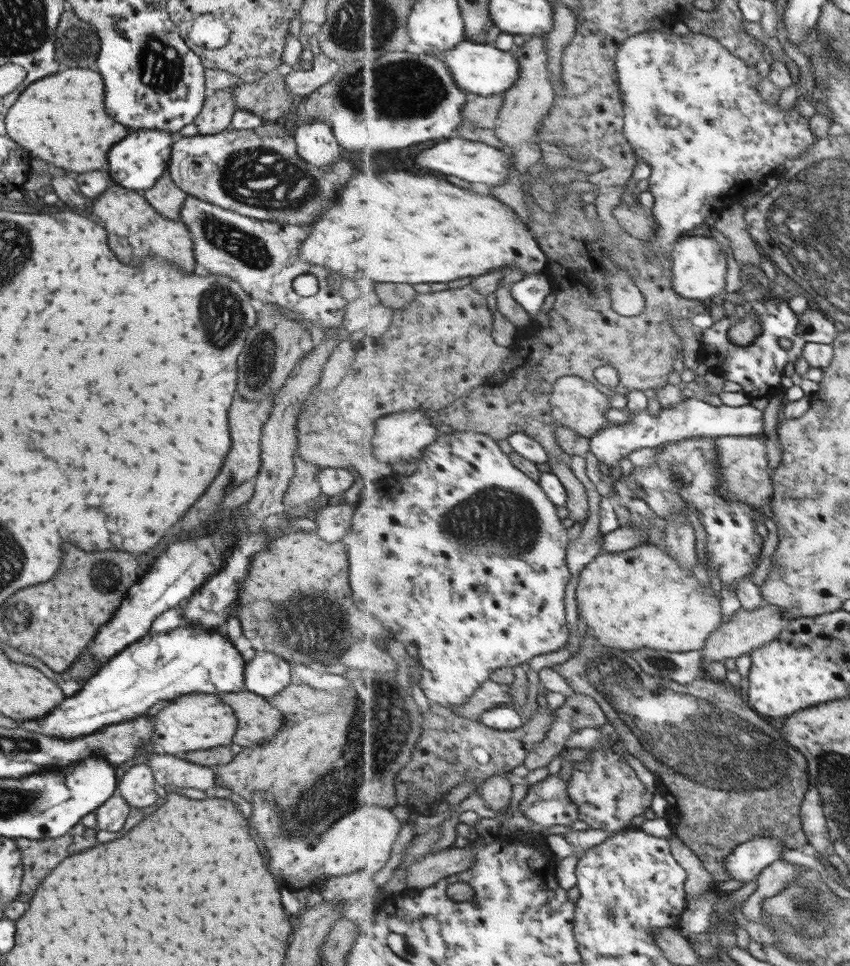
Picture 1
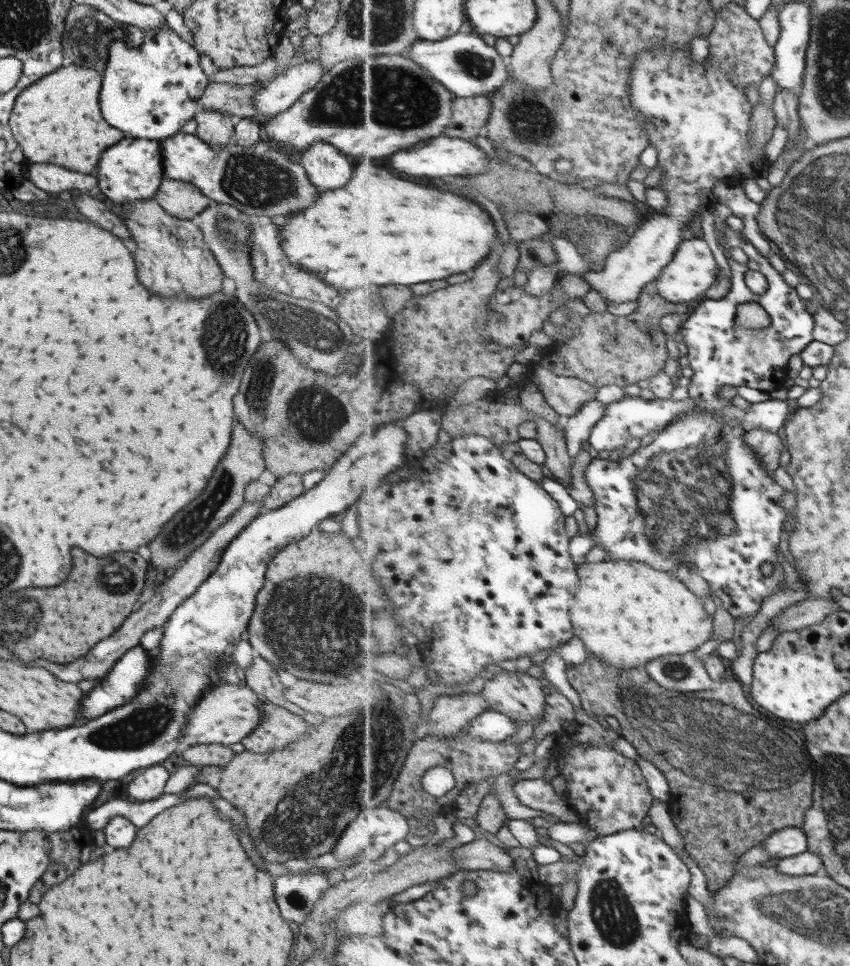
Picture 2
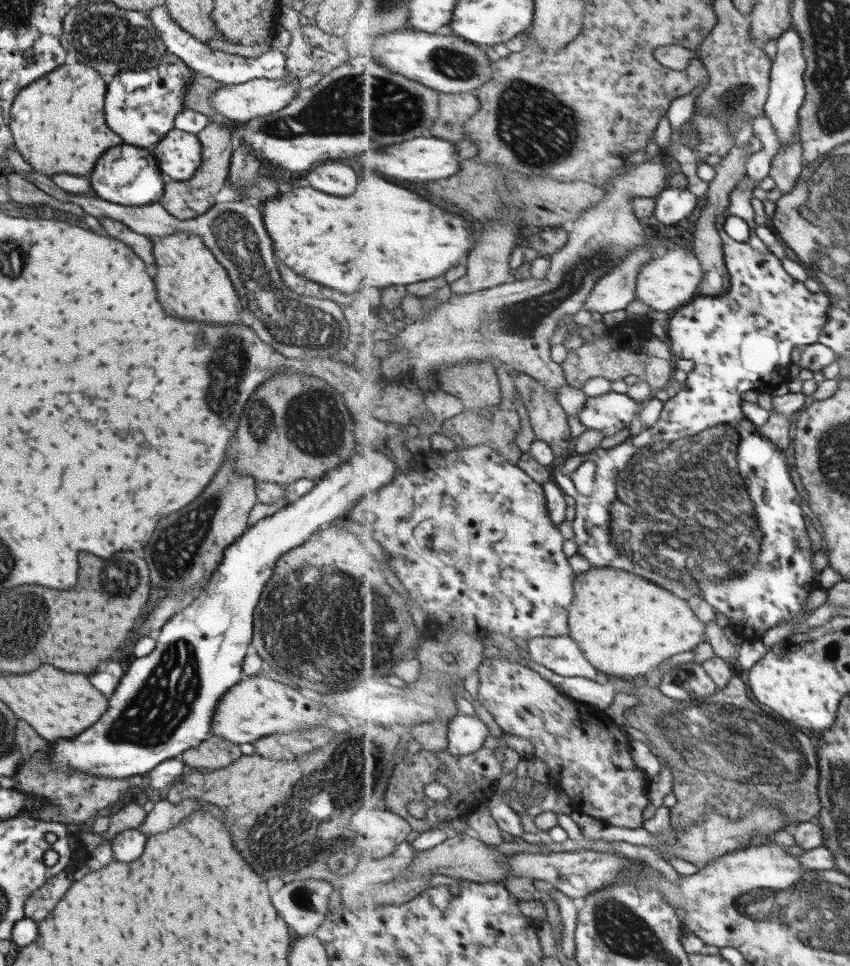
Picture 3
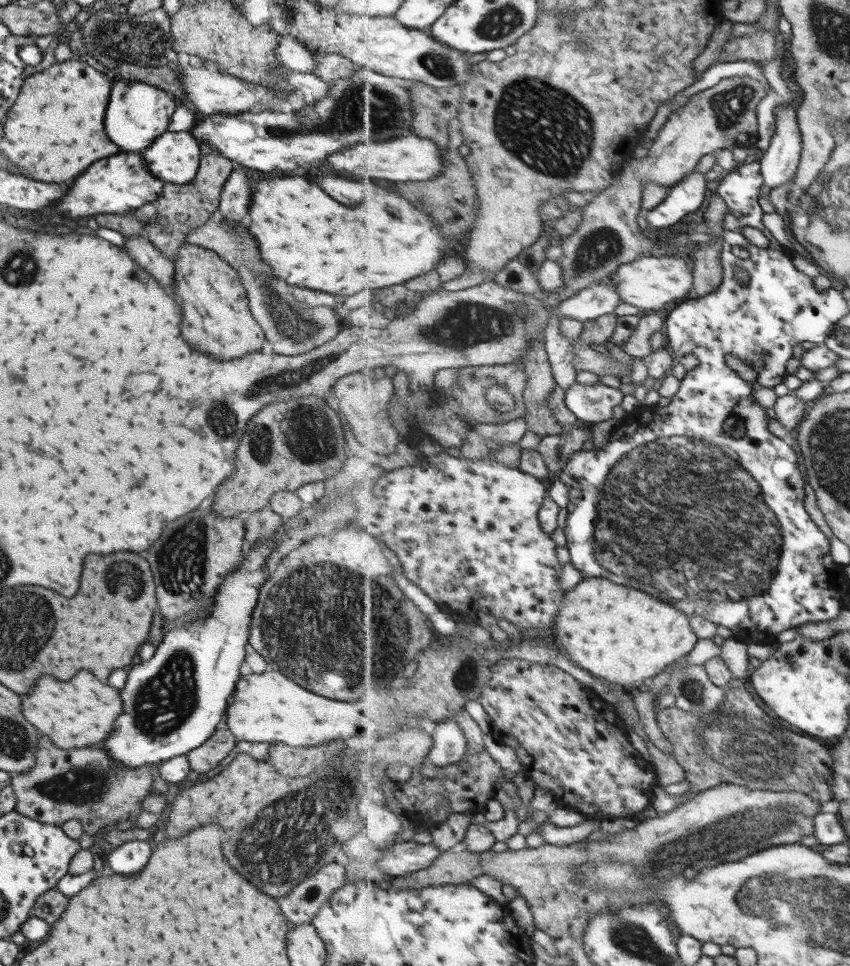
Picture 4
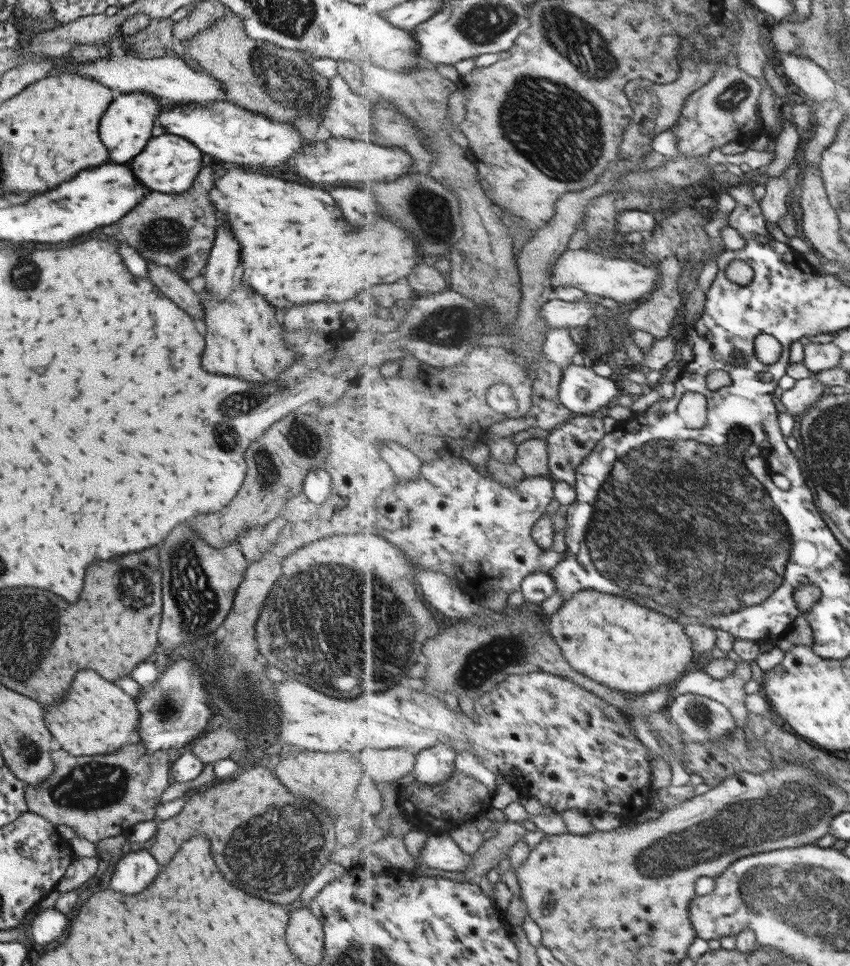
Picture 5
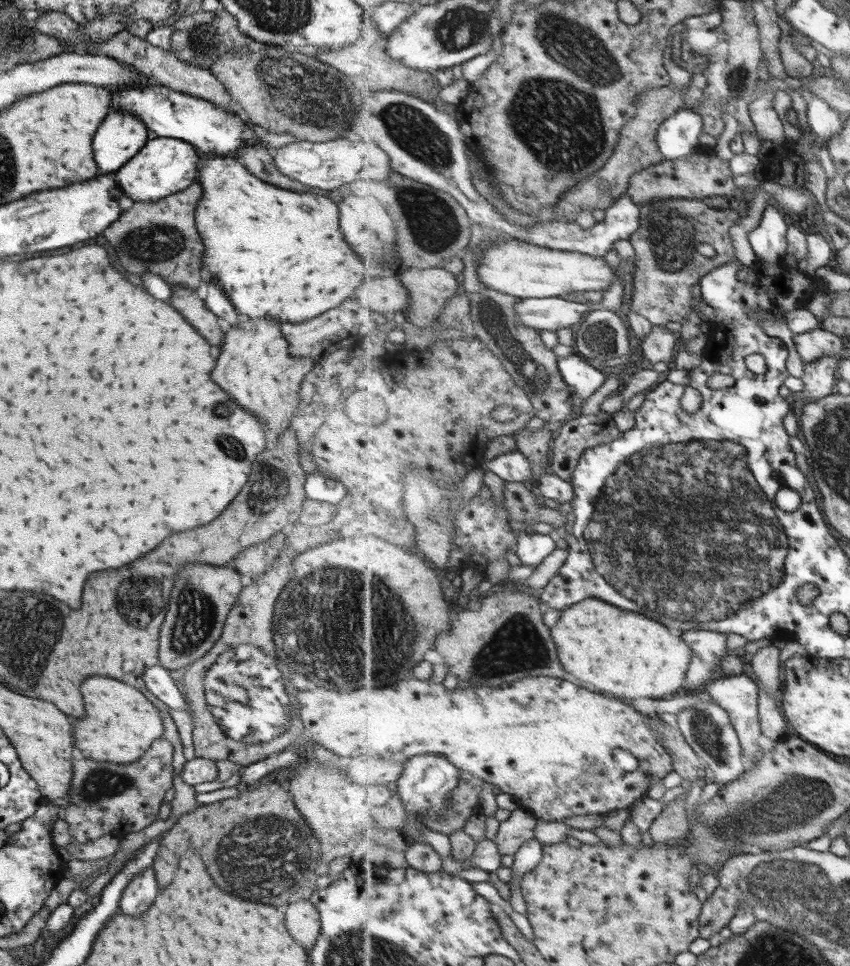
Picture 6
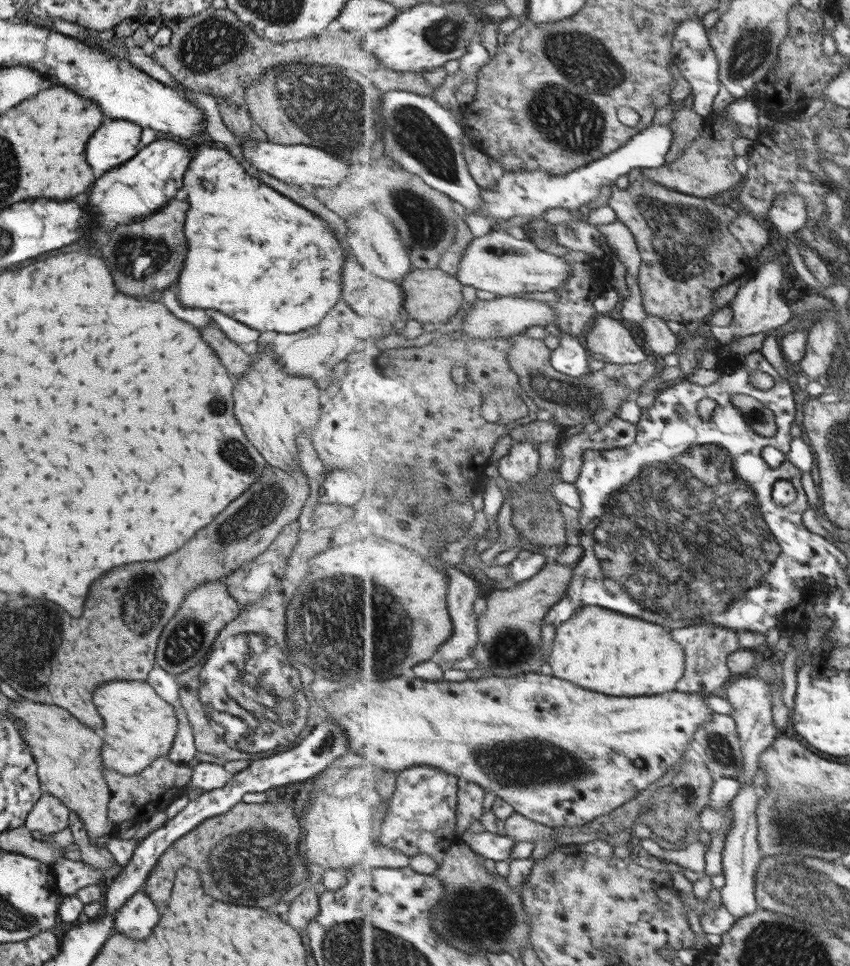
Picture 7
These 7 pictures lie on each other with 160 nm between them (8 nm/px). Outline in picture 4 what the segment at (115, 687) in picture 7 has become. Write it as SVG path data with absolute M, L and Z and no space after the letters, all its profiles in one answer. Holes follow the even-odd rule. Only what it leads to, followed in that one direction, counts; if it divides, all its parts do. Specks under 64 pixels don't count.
M82 670L72 680L60 682L52 676L42 676L34 690L21 695L22 715L42 735L46 735L58 748L97 748L111 733L116 717L124 712L124 702L108 684L102 684L90 672Z

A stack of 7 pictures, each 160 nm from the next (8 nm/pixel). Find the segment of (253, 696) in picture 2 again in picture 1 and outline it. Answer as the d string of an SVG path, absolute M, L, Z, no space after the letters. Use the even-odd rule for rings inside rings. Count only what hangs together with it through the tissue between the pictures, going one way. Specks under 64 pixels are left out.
M192 692L175 699L156 714L151 732L151 742L158 751L179 756L188 752L231 745L236 725L237 718L234 711L230 705L222 703L219 695Z

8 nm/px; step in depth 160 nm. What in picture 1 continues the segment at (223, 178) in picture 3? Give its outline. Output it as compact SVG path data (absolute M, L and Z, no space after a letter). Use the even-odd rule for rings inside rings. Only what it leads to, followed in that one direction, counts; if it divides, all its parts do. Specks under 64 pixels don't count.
M233 87L208 92L202 110L194 122L198 134L214 136L228 129L236 109ZM167 169L150 190L141 194L158 214L175 221L180 220L180 209L188 197L172 180Z

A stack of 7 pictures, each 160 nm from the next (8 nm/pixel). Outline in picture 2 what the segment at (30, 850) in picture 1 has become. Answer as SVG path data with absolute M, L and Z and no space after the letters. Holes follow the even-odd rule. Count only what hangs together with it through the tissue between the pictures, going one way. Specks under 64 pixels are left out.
M82 822L64 832L51 833L47 836L47 841L51 846L49 865L29 892L29 901L34 904L40 902L52 884L58 884L68 876L68 872L74 872L82 862L90 860L92 846L96 846L92 830Z

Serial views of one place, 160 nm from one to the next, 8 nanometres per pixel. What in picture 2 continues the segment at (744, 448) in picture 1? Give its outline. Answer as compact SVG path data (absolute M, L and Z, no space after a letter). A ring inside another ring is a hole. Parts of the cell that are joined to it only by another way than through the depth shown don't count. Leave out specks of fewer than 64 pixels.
M757 428L748 431L744 438L749 447L754 449L754 453L760 457L760 461L764 463L769 473L774 474L780 468L782 454L789 451L788 443L782 431L770 432L763 428Z

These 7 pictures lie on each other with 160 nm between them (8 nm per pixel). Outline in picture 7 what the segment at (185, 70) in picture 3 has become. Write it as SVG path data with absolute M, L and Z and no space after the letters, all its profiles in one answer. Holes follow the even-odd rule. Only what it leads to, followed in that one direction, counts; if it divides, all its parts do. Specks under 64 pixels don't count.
M126 119L103 121L86 146L86 160L96 178L132 159L142 148L139 144L142 129Z

